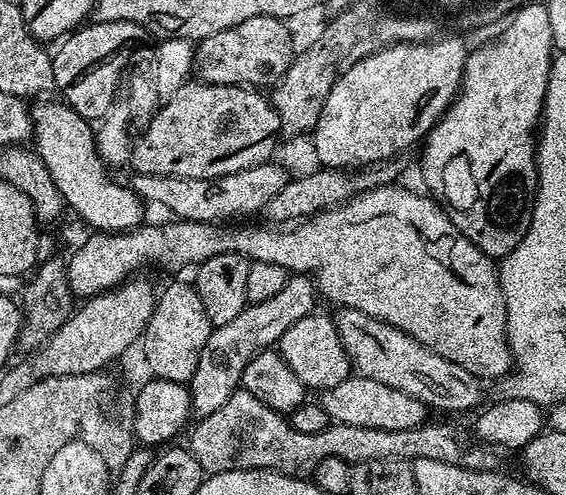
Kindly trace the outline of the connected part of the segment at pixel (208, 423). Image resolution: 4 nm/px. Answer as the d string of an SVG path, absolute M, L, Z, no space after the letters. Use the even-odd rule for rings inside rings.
M237 390L213 414L202 417L195 429L192 427L190 452L201 462L204 473L240 472L262 468L281 472L284 476L299 476L314 473L317 462L332 456L341 458L354 466L366 460L395 457L397 460L414 462L421 458L433 458L437 462L449 462L478 472L496 471L494 447L470 442L466 444L455 433L451 424L418 424L407 430L375 430L373 426L349 426L328 423L324 432L303 434L294 428L282 412L275 412L265 402L253 398L253 394Z

